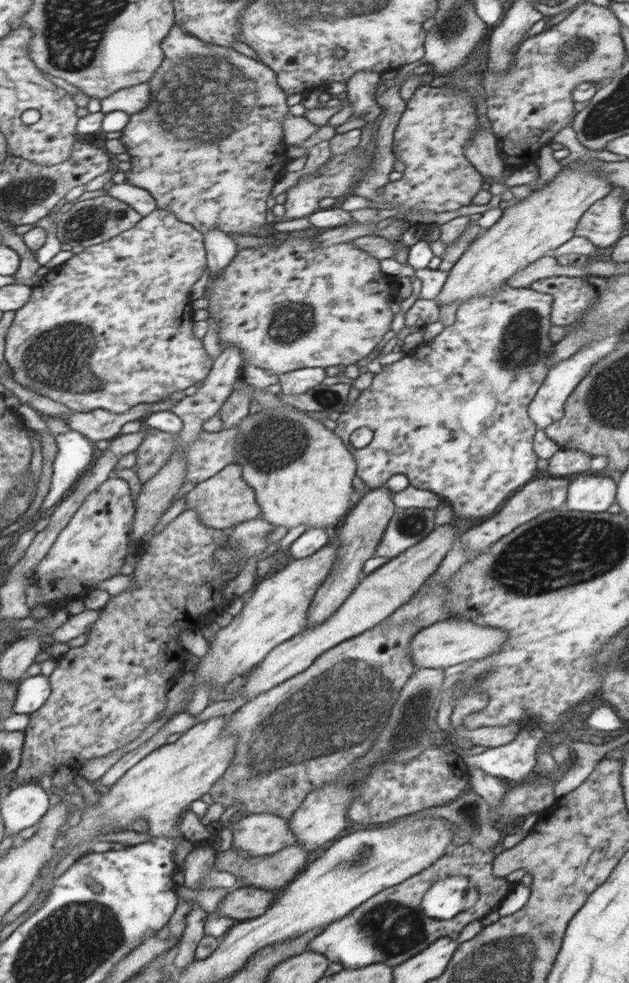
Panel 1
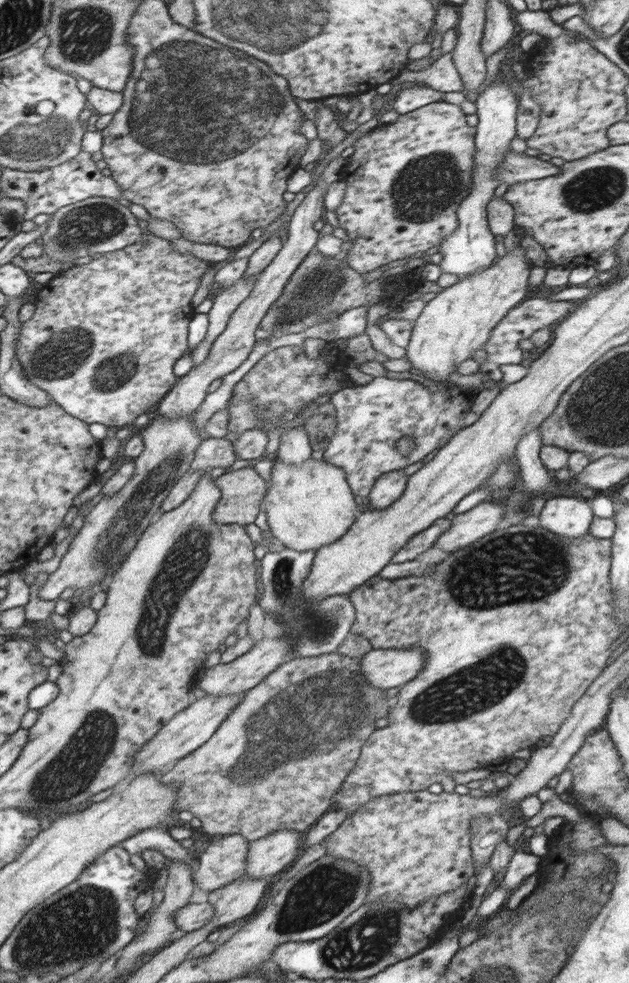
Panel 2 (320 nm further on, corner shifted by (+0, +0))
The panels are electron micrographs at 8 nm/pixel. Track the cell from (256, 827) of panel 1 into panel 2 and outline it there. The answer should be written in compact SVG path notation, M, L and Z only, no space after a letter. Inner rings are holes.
M243 835L216 838L197 851L198 870L194 882L202 891L212 893L244 876L249 841Z

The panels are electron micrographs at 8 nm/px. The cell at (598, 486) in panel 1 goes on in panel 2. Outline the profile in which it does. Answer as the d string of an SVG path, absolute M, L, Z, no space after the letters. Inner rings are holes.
M567 496L548 497L548 502L544 504L540 511L540 516L538 516L539 525L558 535L558 537L576 539L589 533L591 522L595 519L591 505L591 500L586 499L582 500Z

